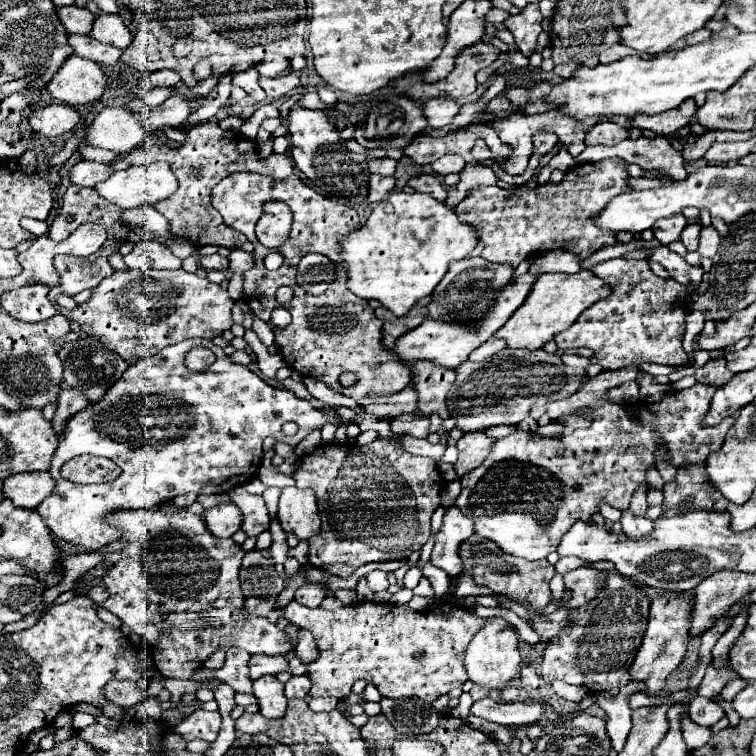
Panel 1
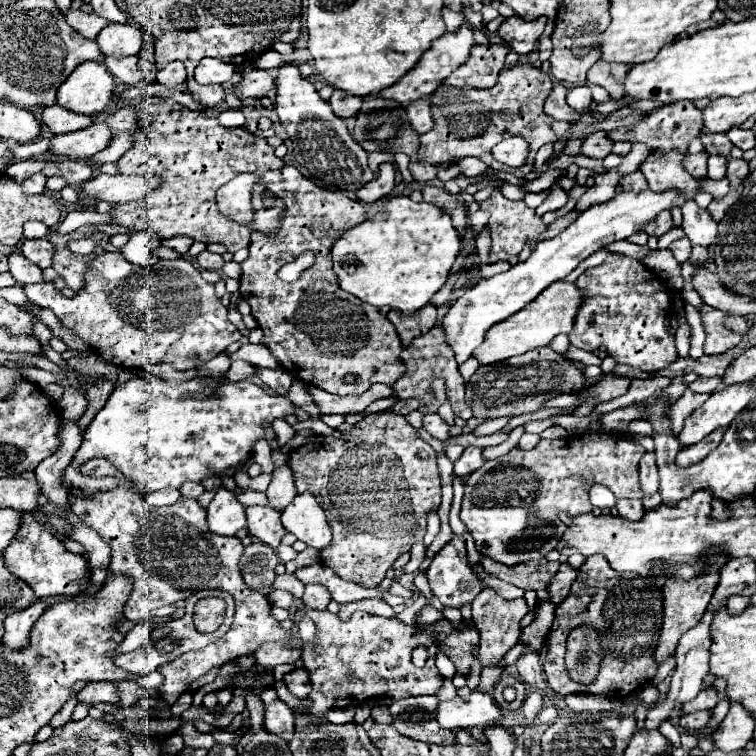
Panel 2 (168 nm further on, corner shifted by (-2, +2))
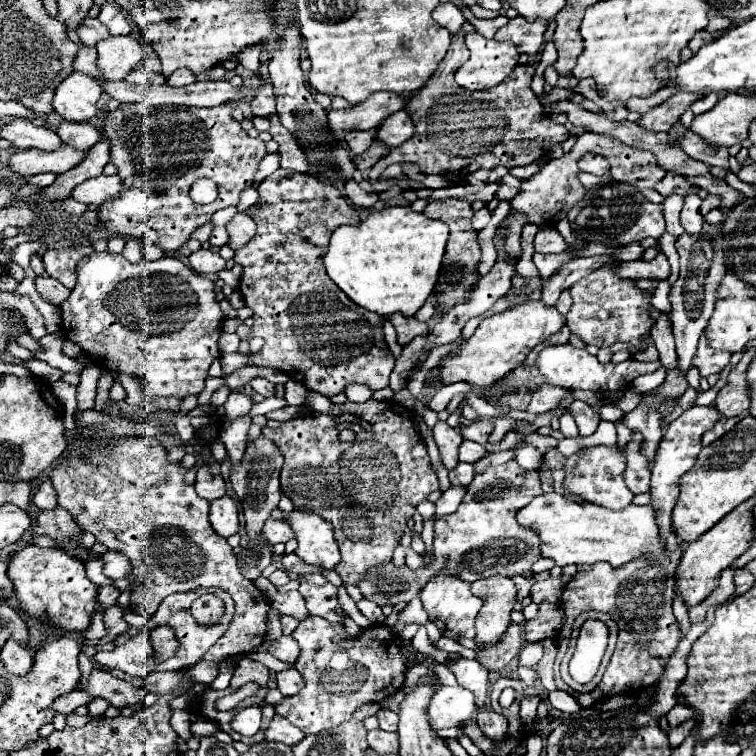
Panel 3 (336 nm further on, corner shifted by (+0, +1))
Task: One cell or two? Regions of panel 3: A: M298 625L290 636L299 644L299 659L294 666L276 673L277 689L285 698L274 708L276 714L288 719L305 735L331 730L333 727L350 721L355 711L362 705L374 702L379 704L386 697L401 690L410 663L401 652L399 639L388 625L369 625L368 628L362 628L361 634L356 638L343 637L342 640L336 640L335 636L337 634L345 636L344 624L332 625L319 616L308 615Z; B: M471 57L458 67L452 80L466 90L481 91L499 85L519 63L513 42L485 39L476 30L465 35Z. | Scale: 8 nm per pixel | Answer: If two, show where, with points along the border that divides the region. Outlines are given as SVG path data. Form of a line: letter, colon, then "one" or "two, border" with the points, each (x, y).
A: two, border (294, 665), (302, 676), (303, 685), (294, 694), (285, 696)
B: one

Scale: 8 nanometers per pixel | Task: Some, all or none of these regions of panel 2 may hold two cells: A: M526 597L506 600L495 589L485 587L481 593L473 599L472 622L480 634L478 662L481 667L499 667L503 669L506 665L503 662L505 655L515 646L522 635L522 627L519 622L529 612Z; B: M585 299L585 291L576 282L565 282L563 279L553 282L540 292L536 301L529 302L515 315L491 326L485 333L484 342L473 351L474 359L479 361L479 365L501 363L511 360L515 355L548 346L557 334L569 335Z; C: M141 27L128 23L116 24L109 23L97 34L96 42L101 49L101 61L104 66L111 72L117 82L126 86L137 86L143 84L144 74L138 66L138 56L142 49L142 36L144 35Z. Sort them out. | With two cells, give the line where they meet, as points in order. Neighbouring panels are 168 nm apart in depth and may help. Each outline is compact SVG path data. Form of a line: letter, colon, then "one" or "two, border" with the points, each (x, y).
A: one
B: one
C: two, border (102, 55), (107, 54), (119, 57), (131, 54), (136, 55)

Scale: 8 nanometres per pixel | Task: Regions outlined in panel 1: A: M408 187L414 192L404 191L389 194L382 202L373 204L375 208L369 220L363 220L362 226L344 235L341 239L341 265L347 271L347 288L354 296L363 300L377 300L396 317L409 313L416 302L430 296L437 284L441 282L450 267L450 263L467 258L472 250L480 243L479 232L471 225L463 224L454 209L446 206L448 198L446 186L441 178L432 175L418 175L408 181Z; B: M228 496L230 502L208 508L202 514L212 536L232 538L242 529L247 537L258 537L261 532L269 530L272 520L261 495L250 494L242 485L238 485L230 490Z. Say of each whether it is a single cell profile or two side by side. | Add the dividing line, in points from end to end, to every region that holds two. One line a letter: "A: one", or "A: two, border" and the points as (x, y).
A: two, border (414, 191), (429, 194), (438, 201), (445, 203)
B: two, border (230, 501), (242, 514), (241, 528)

